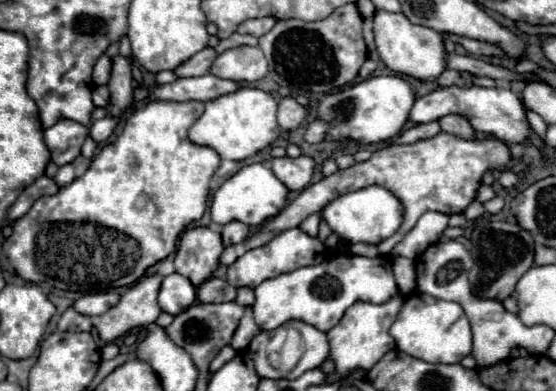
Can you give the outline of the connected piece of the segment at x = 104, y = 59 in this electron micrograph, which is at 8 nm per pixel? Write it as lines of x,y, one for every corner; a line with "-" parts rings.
103,54
103,56
97,60
97,64
95,64
95,68
93,68
93,82
95,82
97,86
109,82
111,64
113,64
113,58
107,56
107,54

